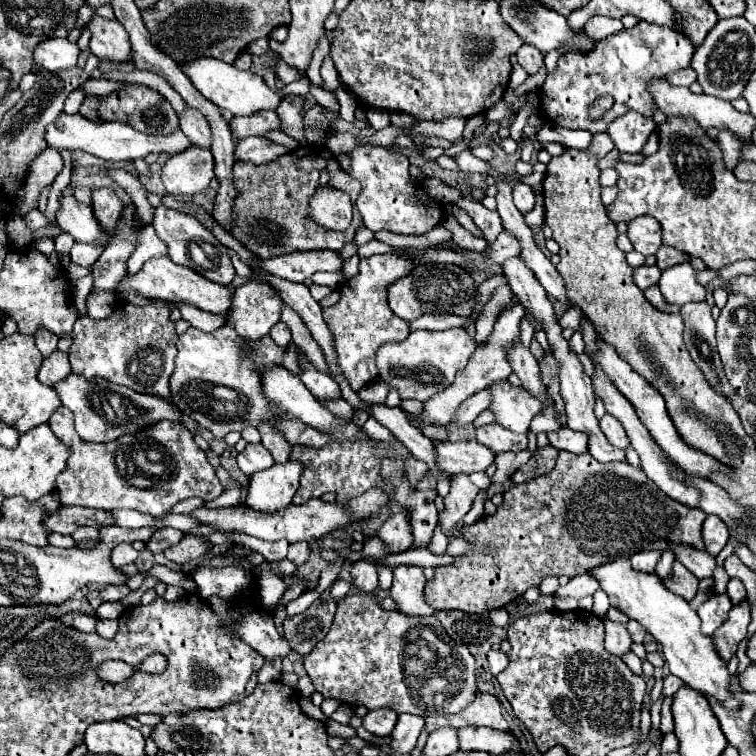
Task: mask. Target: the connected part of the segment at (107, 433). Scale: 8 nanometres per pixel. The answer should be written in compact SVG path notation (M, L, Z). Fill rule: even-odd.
M77 374L67 376L63 382L53 386L61 398L61 404L67 406L75 414L75 430L81 440L85 442L101 442L107 444L111 440L121 438L123 434L135 434L141 432L161 420L169 422L181 422L179 408L161 396L153 394L141 394L135 390L129 390L127 386L117 386L105 378L85 380Z

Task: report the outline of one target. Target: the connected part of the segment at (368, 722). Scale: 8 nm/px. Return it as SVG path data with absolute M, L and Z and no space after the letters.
M379 708L367 712L367 716L363 718L363 728L375 736L389 736L395 722L397 722L397 712L391 712L389 708Z

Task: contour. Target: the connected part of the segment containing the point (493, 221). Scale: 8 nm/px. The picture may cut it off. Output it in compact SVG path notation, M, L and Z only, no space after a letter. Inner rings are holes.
M463 198L457 204L477 222L477 226L485 234L487 244L493 244L493 240L496 240L499 232L501 232L501 218L497 216L497 210L489 210L481 202L475 202L475 200L469 200L469 198Z

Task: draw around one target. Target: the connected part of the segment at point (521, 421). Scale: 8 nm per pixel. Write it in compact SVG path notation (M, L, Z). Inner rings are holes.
M507 380L493 382L489 386L491 406L495 422L513 432L527 432L533 416L543 410L543 404L531 396L525 388L511 386Z

